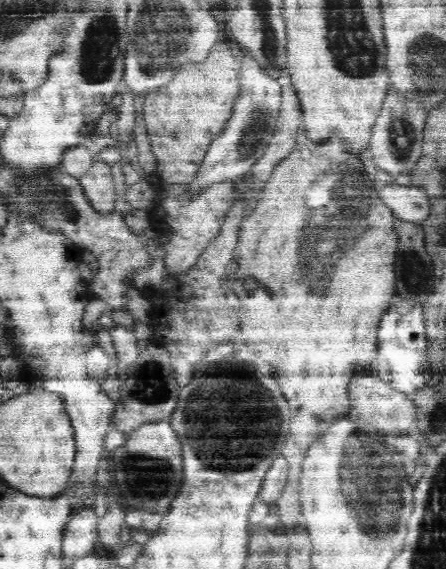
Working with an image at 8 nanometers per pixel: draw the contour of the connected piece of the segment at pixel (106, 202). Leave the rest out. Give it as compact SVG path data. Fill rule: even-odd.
M92 160L88 171L80 176L80 185L90 197L91 204L99 211L113 211L115 185L113 185L113 164L105 160Z

